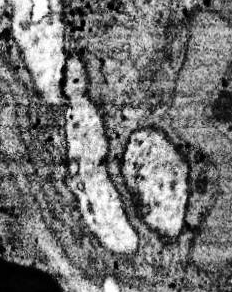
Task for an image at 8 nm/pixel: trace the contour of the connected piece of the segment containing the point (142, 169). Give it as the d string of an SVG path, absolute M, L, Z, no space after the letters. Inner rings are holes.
M145 127L131 133L127 149L123 153L123 177L137 201L137 211L143 221L159 231L165 239L173 239L183 229L183 219L189 201L189 163L187 157L167 139L165 131L157 127Z

